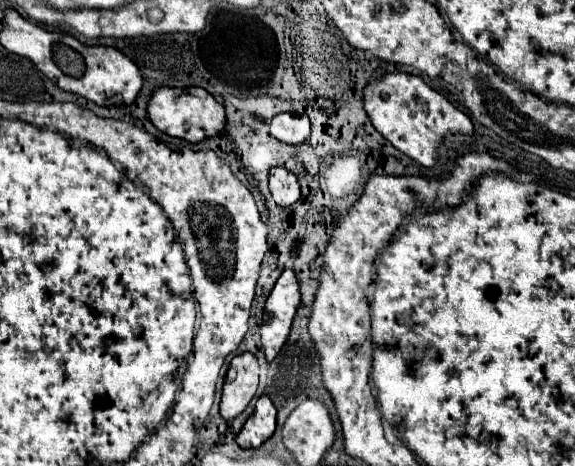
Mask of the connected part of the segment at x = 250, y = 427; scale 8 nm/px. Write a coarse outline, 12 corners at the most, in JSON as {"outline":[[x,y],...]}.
{"outline":[[268,394],[256,402],[236,442],[258,448],[274,434],[276,406]]}

